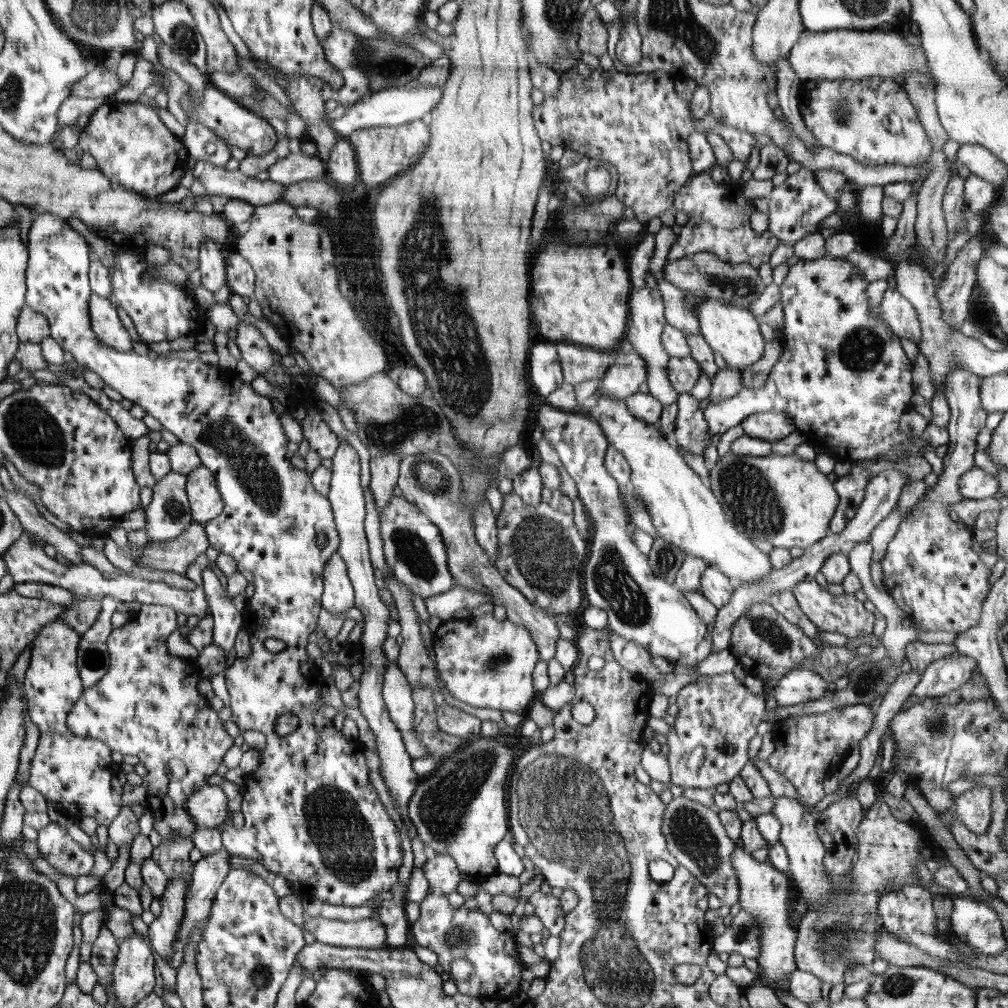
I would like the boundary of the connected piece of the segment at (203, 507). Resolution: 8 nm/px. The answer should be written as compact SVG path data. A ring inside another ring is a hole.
M202 465L187 476L187 497L191 504L193 522L206 526L223 512L223 498L220 498L215 474Z

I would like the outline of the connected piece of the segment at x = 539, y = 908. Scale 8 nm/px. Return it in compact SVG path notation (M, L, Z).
M541 891L531 894L528 902L534 906L534 915L540 917L543 926L550 930L550 936L558 936L564 930L565 910L559 898Z

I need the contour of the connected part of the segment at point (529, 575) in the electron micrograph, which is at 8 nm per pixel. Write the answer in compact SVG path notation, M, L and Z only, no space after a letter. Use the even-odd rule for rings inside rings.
M543 488L539 504L524 504L514 492L503 496L504 504L496 513L497 557L493 562L504 576L504 580L513 588L524 594L534 606L544 610L548 615L574 615L581 610L583 588L580 584L580 573L586 561L588 542L584 541L573 523L573 502L560 490Z

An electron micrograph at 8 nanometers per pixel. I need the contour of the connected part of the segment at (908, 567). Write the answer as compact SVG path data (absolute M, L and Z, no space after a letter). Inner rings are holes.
M964 367L952 369L943 380L943 394L947 398L951 417L945 426L950 440L948 452L943 458L944 468L938 482L933 487L928 487L926 495L916 504L914 510L906 515L904 520L898 524L898 532L894 539L888 543L884 556L879 560L884 571L884 586L888 589L888 594L903 611L904 616L908 617L915 630L946 630L946 632L965 632L969 628L976 626L981 619L983 611L982 605L988 597L990 588L991 570L986 567L980 556L972 548L971 530L962 522L953 522L950 519L950 512L947 507L950 504L962 502L964 497L960 495L958 482L962 474L968 472L974 466L974 454L977 451L976 437L982 430L988 418L988 412L980 400L980 378L972 371Z

